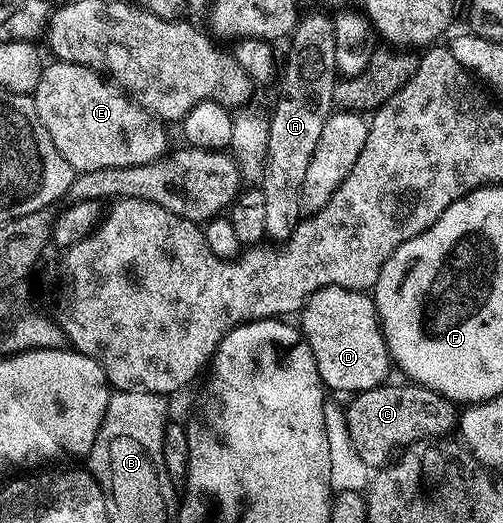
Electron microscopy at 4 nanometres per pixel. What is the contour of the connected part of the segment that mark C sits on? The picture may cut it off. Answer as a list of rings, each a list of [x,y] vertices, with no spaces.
[[[387,383],[363,393],[355,393],[349,398],[350,406],[345,406],[348,439],[364,463],[381,467],[391,460],[392,455],[428,437],[444,437],[456,425],[456,405],[441,393],[425,389],[422,385]]]

